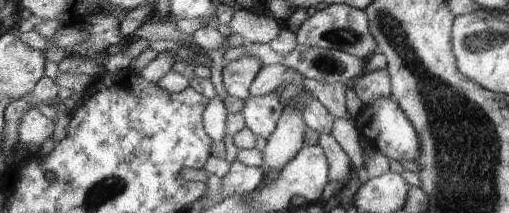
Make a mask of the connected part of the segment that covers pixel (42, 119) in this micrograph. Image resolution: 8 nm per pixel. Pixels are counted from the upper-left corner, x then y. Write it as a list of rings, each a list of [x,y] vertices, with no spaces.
[[[37,107],[25,112],[19,125],[19,141],[26,145],[40,147],[51,138],[55,132],[55,121],[47,118],[45,114],[40,114]]]

